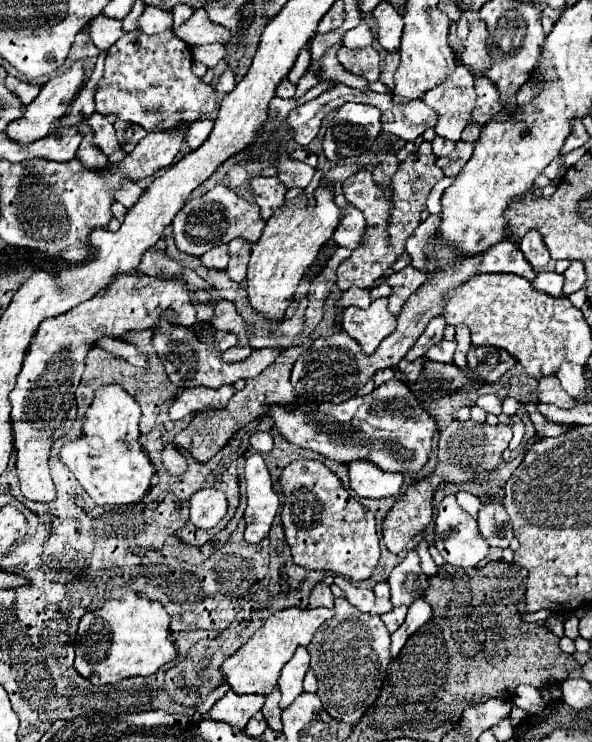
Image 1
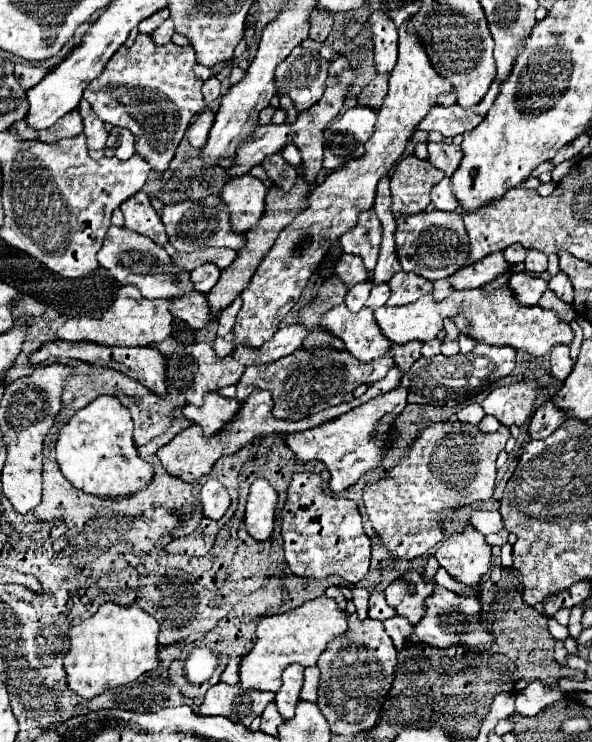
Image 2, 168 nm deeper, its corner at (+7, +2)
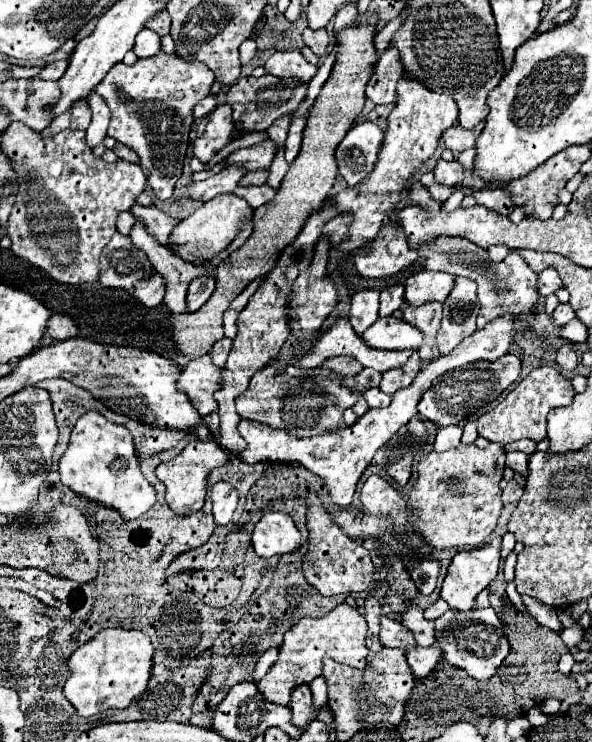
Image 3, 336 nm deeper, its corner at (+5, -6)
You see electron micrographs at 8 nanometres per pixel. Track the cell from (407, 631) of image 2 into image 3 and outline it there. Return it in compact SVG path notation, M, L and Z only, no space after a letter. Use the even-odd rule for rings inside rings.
M415 645L413 649L407 649L407 663L417 679L429 675L431 669L439 663L439 657L441 657L441 649L435 645L429 647Z

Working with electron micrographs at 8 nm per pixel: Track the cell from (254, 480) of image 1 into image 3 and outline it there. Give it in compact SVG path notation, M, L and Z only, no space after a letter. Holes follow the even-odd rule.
M267 511L253 529L253 549L259 557L291 553L301 545L301 533L289 513Z

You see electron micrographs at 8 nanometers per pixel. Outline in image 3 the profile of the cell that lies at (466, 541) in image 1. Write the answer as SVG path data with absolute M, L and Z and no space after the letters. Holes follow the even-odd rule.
M495 537L491 543L485 543L485 545L481 545L481 547L457 551L455 557L451 559L451 565L449 565L449 569L447 569L447 575L445 575L445 579L443 579L441 597L449 603L451 609L459 609L459 611L469 611L469 609L473 609L475 597L477 597L485 587L489 587L489 583L497 577L499 561L501 561L501 537Z

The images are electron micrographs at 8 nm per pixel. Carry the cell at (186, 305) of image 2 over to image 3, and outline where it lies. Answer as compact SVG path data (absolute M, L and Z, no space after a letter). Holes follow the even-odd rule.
M135 219L135 225L133 225L129 237L135 245L139 245L141 251L147 253L153 269L165 277L165 283L167 283L167 293L163 299L165 307L173 315L187 313L185 311L187 309L186 292L189 283L199 275L213 276L216 268L195 266L183 261L171 247L157 241L145 229L145 221L141 221L141 219Z

